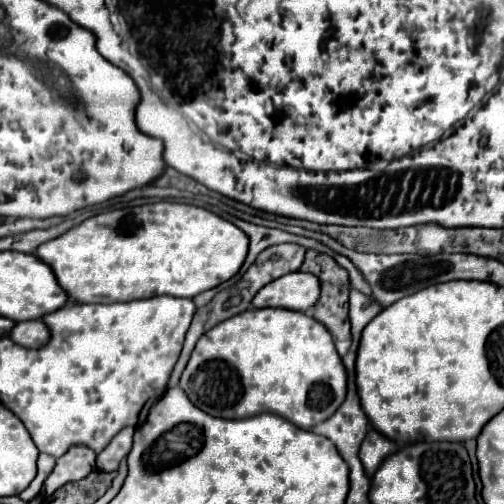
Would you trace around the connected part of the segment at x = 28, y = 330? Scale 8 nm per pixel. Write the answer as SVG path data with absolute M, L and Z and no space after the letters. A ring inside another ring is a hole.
M27 320L27 322L17 322L15 328L11 328L9 338L25 348L41 348L49 340L49 330L41 320L31 320L31 322Z

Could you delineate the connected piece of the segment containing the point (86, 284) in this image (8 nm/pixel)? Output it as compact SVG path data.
M155 202L135 208L109 210L87 218L67 234L49 240L37 248L37 258L43 260L55 272L59 286L71 296L73 302L131 302L151 296L177 296L193 298L205 290L219 286L235 276L247 256L247 236L239 232L231 222L215 216L209 210L187 204Z

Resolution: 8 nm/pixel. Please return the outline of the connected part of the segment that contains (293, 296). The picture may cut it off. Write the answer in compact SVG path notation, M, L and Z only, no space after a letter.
M293 272L263 286L255 294L253 306L255 308L279 306L287 310L307 312L317 300L319 300L319 280L305 272Z

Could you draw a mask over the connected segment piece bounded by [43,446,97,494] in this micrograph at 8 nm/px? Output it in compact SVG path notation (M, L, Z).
M85 446L69 448L69 452L57 460L53 472L47 476L47 480L43 484L45 494L53 494L63 484L85 478L95 468L95 456L97 454Z

